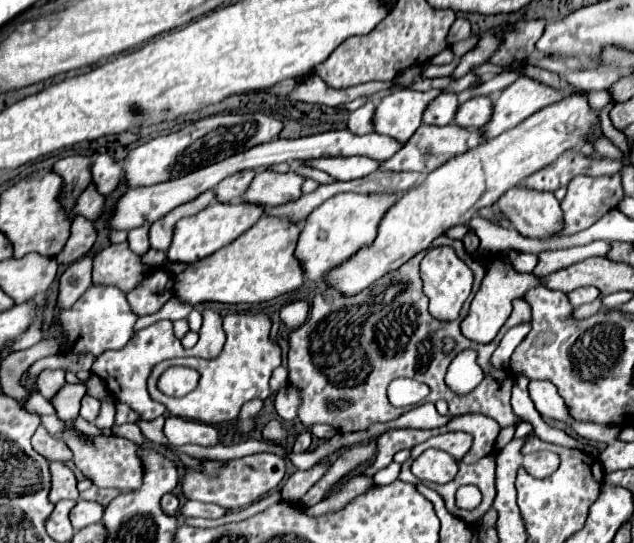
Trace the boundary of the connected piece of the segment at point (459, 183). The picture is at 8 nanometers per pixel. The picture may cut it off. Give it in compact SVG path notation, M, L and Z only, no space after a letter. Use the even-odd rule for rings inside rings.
M575 93L537 111L519 127L505 131L499 137L487 139L487 143L481 147L449 159L449 163L429 173L419 185L409 189L397 199L397 203L393 203L393 207L389 207L381 219L377 239L373 239L369 247L361 247L357 255L333 267L333 271L329 271L323 281L341 295L361 293L385 273L401 267L413 255L427 249L431 241L443 235L449 227L465 225L473 215L477 215L479 209L495 205L507 189L515 187L533 171L553 163L563 151L585 143L585 133L597 123L597 111L589 107L587 97Z

